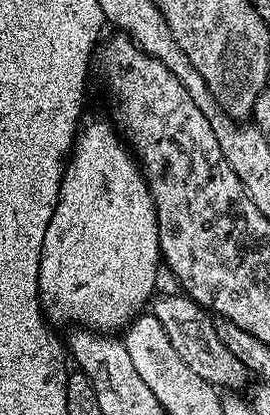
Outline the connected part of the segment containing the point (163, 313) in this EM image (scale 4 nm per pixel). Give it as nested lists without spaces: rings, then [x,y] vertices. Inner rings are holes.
[[[182,293],[161,295],[150,304],[149,311],[157,317],[157,321],[161,321],[181,361],[185,361],[185,365],[189,365],[197,377],[205,377],[205,381],[212,383],[216,389],[239,389],[235,387],[245,386],[249,380],[247,367],[225,347],[225,341],[221,341],[215,328],[215,319],[209,314],[208,308],[194,303],[188,295]]]

